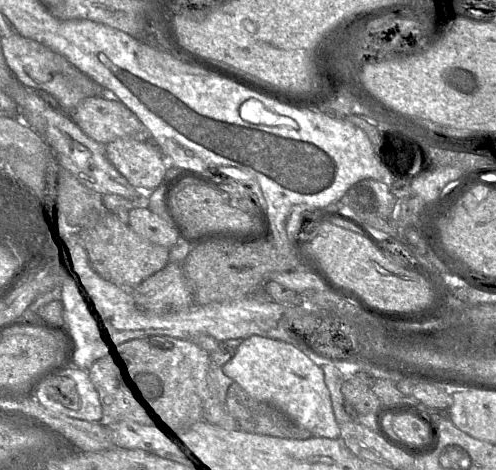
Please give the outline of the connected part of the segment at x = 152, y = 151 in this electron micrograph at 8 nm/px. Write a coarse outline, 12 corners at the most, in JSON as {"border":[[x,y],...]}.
{"border":[[120,138],[106,144],[110,162],[134,187],[165,180],[154,142]]}

